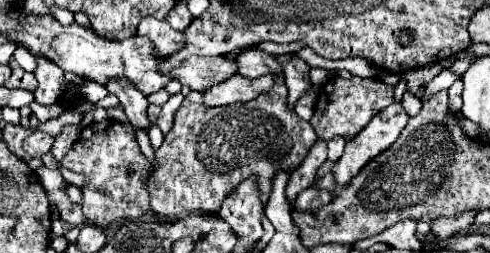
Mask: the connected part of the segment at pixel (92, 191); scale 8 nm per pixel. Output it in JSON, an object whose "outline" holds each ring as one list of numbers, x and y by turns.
{"outline":[[92,122,80,132,80,138,74,142,74,146,68,150,59,165,51,152,42,156,41,160,51,169,62,165,68,170,84,174,86,182,82,186,82,210,90,224,110,226,114,220,136,220,150,208,150,196,146,190,146,180,150,178,150,164,140,154,136,134,126,122]]}

